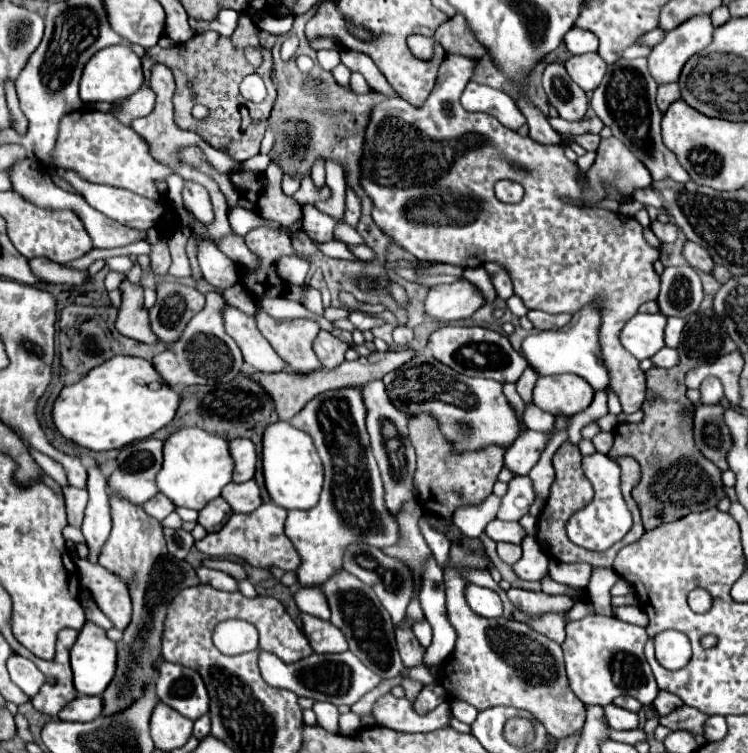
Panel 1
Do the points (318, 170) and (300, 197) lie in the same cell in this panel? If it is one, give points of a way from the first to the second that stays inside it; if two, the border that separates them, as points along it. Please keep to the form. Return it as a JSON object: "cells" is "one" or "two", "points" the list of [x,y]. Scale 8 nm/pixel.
{"cells":"two","points":[[310,176],[312,177],[312,181],[314,182],[314,185],[316,185],[316,187],[322,188],[323,186],[326,186]]}

